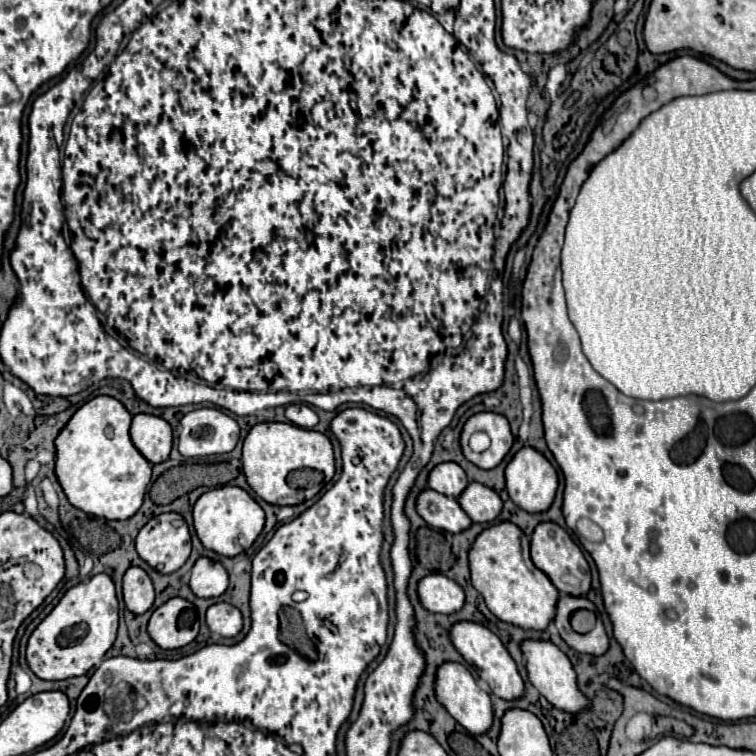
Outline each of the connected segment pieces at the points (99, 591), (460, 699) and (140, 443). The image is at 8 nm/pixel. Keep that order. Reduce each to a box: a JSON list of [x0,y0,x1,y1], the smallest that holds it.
[[26,572,118,680],[434,662,492,734],[130,414,172,464]]

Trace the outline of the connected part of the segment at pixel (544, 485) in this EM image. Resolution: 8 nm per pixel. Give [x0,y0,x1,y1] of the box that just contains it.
[504,446,558,514]

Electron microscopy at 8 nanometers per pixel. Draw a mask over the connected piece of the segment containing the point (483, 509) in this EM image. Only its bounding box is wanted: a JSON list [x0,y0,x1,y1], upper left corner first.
[456,482,502,522]

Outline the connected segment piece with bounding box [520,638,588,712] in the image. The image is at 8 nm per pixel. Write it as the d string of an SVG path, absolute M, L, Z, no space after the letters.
M524 640L520 644L522 656L526 660L526 672L528 672L528 680L532 682L532 686L556 708L566 710L566 712L580 712L584 708L588 708L588 698L578 690L576 686L576 672L568 660L568 656L550 640Z

